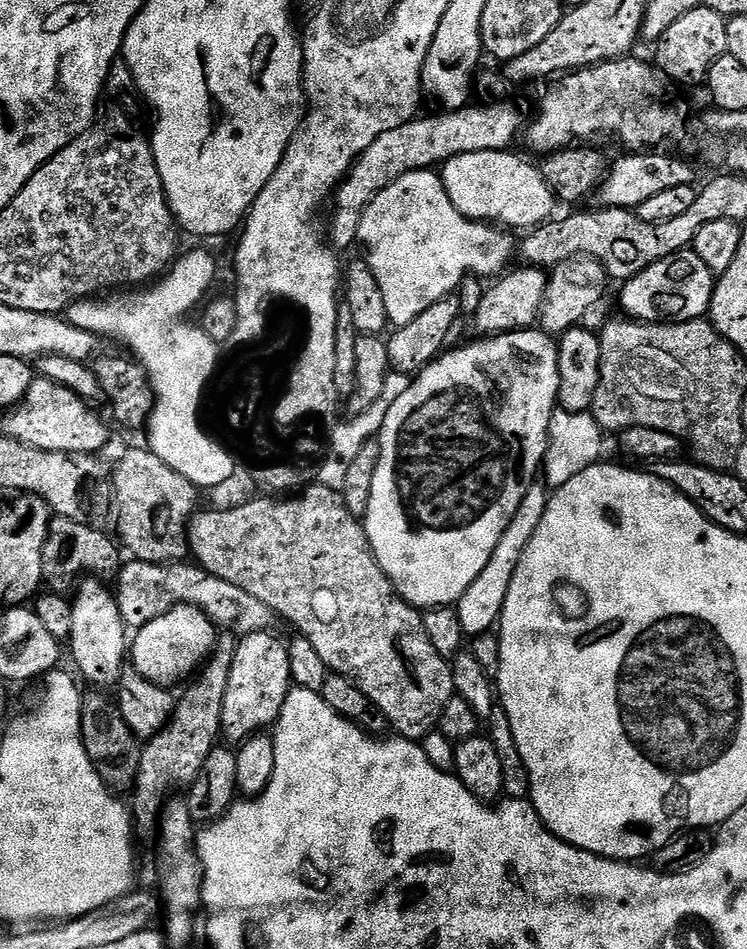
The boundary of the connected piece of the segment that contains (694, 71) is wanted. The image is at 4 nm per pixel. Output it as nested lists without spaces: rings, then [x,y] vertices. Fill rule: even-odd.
[[[709,8],[690,10],[690,14],[682,14],[662,38],[655,41],[656,60],[655,67],[666,73],[669,80],[680,84],[703,85],[708,78],[710,66],[718,62],[718,58],[728,55],[726,46],[726,26],[728,20]],[[680,83],[680,84],[679,84]]]

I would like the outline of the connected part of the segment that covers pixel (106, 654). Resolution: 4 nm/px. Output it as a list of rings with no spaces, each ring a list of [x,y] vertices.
[[[85,578],[80,581],[71,597],[72,619],[68,640],[72,644],[72,660],[76,668],[89,680],[89,685],[104,690],[119,681],[121,672],[126,667],[126,653],[130,648],[129,637],[122,622],[122,614],[118,614],[116,597],[113,589],[108,588],[101,579]]]

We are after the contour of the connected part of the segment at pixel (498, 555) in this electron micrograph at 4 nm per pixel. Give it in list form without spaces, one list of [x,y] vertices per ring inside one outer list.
[[[537,482],[526,490],[526,498],[522,498],[522,506],[518,506],[518,514],[510,518],[510,526],[498,538],[498,546],[494,546],[494,554],[490,554],[490,562],[486,562],[486,570],[470,582],[466,594],[456,601],[454,607],[458,614],[458,622],[462,622],[465,637],[471,638],[491,632],[500,623],[500,611],[504,608],[506,594],[510,594],[510,582],[514,582],[514,570],[518,570],[518,562],[522,562],[522,554],[526,546],[530,546],[530,538],[534,538],[534,530],[542,526],[542,514],[546,514],[549,489]]]

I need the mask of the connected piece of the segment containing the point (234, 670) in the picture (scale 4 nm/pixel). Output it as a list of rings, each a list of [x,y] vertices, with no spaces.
[[[266,631],[252,632],[249,636],[239,637],[234,662],[230,666],[226,698],[222,702],[220,731],[225,741],[243,742],[250,736],[271,729],[280,718],[280,711],[293,683],[288,645],[283,639],[280,641],[272,635],[271,631]]]

